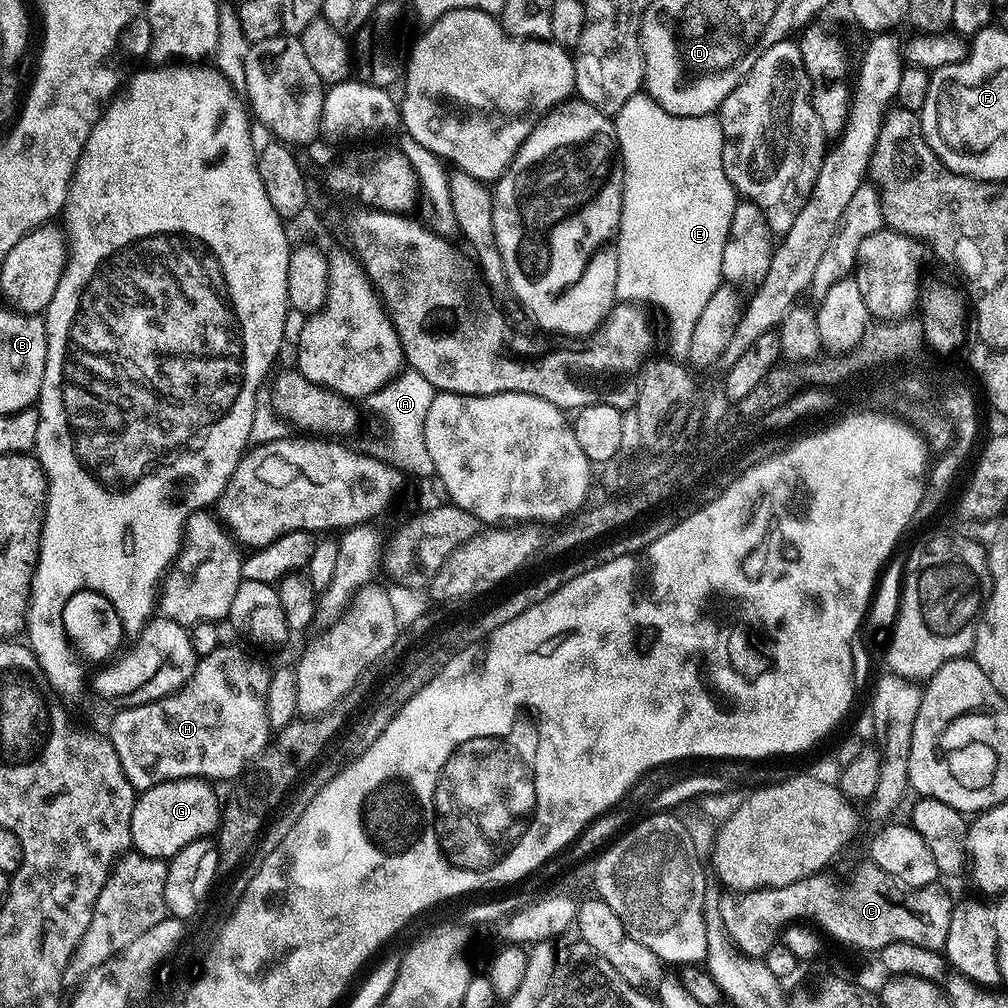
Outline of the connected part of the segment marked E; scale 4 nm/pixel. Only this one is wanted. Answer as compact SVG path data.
M647 94L630 98L630 102L616 113L614 123L624 169L620 230L614 241L618 258L616 295L624 302L661 308L668 319L668 336L676 347L675 355L684 358L688 355L691 334L703 306L722 283L722 250L738 203L738 193L722 166L722 126L712 114L671 116Z

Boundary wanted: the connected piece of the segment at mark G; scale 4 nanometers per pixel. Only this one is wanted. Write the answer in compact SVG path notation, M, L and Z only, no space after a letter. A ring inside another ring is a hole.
M199 778L190 780L167 780L153 788L143 789L137 795L134 814L130 818L130 834L132 835L132 848L155 860L167 861L182 846L190 846L190 842L211 837L217 831L221 822L221 801L216 801L212 793L213 785Z

